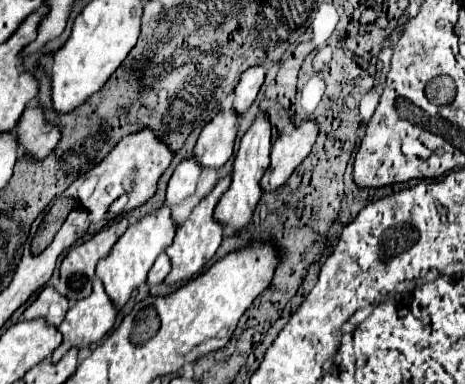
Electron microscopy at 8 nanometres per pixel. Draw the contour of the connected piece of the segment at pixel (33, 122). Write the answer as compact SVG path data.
M36 103L28 105L16 125L16 141L32 159L46 159L60 139L60 129L48 123Z

